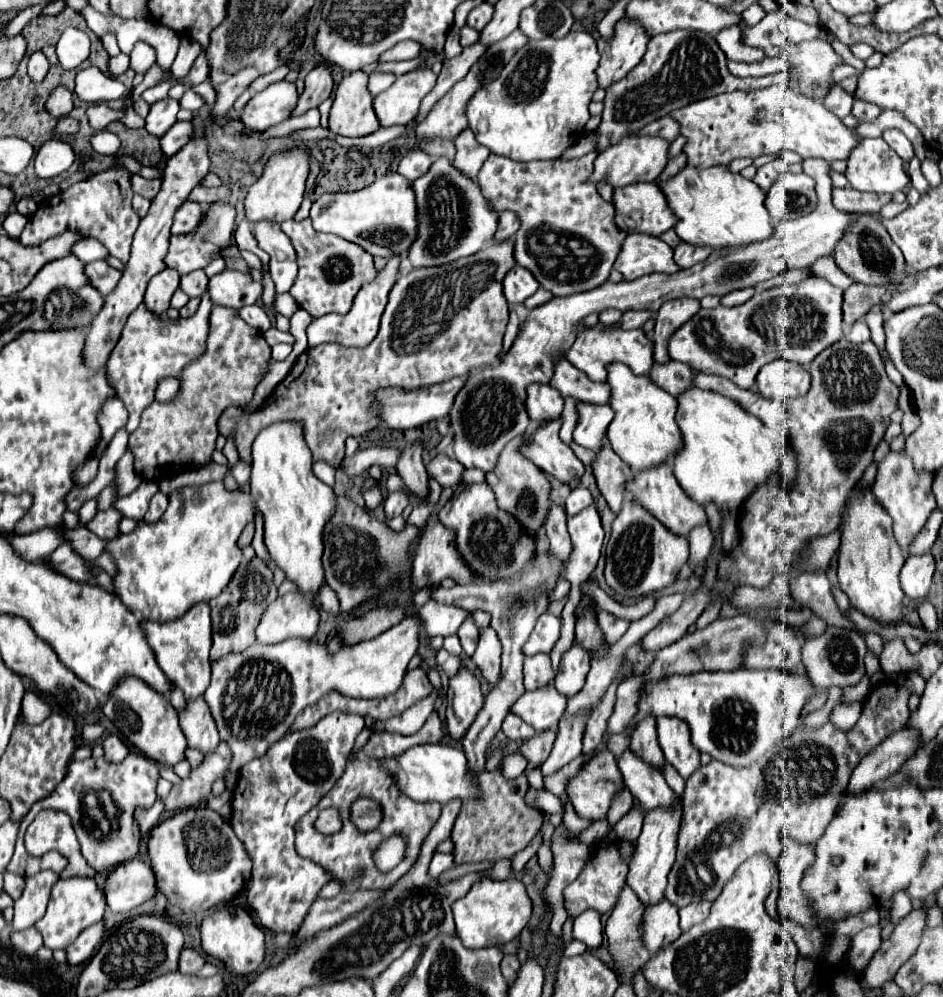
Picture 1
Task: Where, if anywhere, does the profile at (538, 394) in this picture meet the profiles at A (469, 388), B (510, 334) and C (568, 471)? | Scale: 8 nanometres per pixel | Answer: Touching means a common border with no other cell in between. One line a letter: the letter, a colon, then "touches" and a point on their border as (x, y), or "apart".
A: touches (526, 398)
B: apart
C: touches (548, 422)

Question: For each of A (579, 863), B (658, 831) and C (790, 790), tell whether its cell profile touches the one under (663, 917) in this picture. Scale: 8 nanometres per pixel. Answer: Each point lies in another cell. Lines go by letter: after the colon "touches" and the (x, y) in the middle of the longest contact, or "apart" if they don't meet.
A: apart
B: touches (653, 903)
C: touches (672, 903)

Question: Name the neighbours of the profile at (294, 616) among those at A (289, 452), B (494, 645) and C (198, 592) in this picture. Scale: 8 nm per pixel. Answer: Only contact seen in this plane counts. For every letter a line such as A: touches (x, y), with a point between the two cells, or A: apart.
A: touches (307, 594)
B: apart
C: apart

